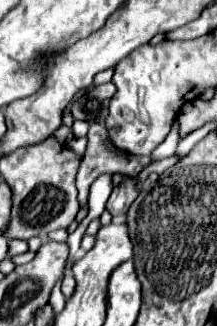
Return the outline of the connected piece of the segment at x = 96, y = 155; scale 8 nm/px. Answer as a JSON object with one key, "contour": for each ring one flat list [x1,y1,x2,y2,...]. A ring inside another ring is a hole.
{"contour":[[102,123,90,125,88,131,88,145,82,157,76,187,78,187,78,201,84,205,88,201,88,187,90,183,102,173,124,173,124,175,138,175,142,167,150,163,150,157,132,157,128,153,120,153,108,145,108,133]]}

